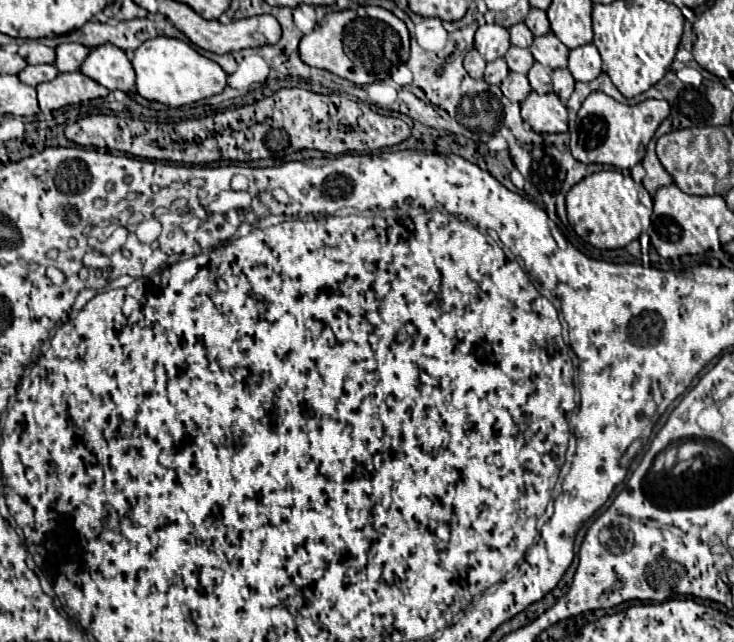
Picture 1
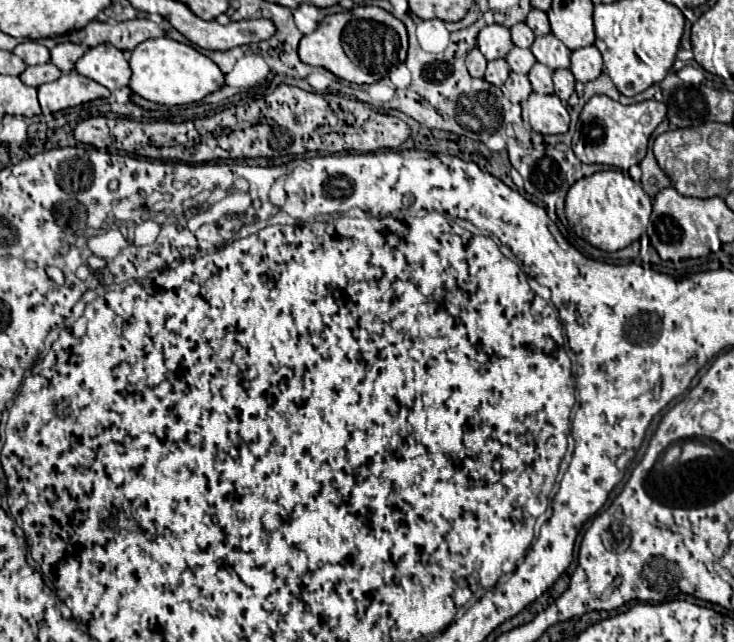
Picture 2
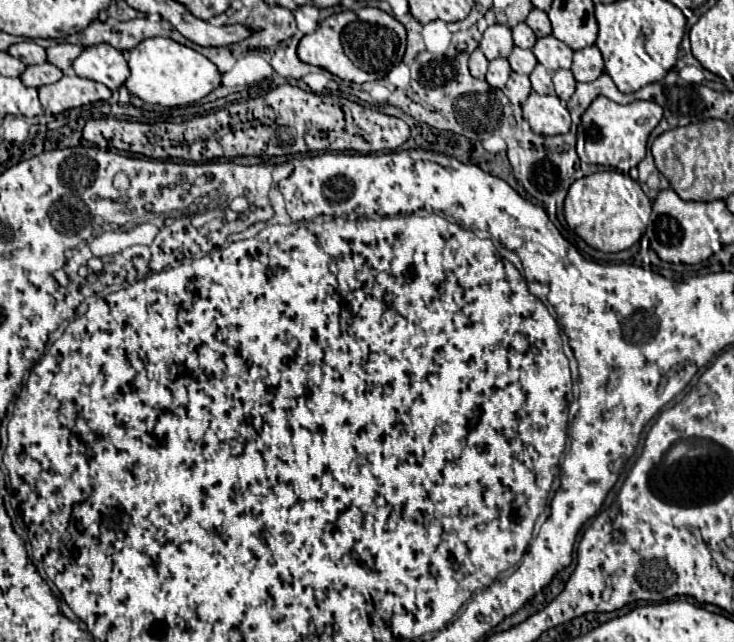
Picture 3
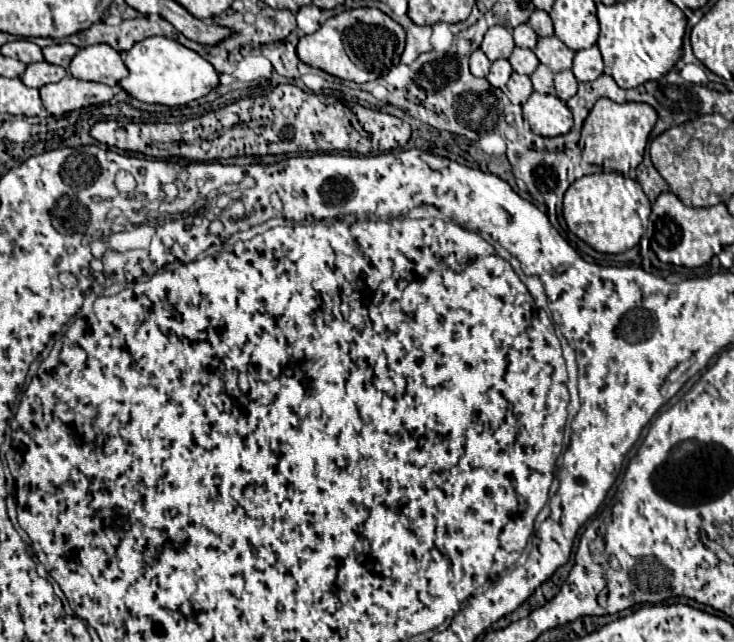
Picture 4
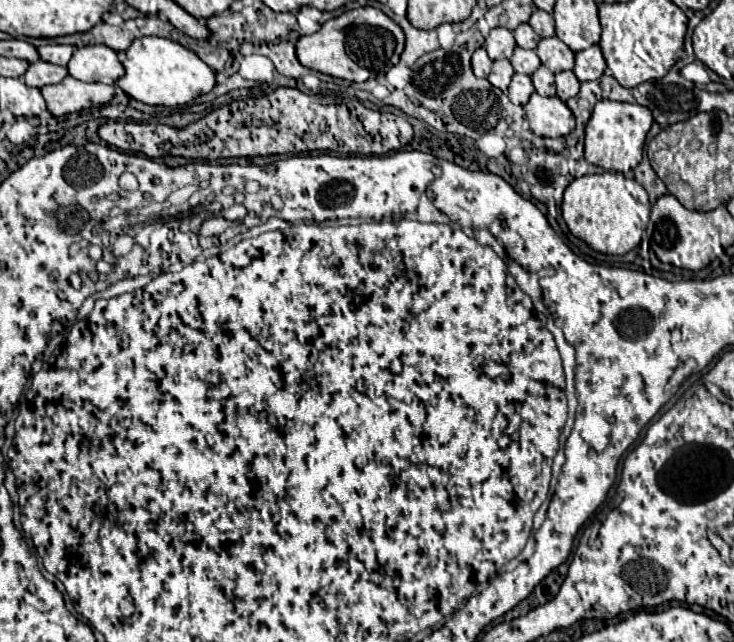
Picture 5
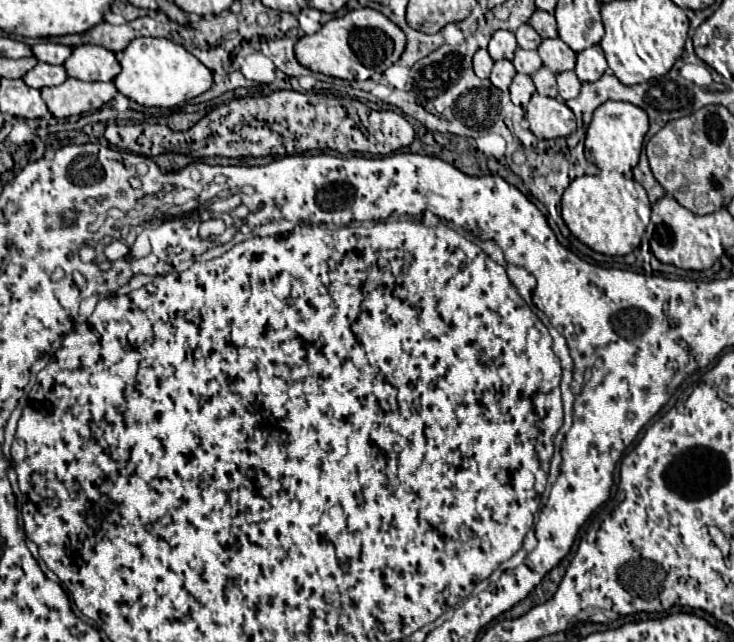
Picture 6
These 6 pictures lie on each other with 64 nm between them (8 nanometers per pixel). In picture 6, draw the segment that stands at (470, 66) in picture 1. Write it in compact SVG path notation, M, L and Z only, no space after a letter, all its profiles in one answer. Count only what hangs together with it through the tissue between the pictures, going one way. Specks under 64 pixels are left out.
M478 50L474 54L474 72L478 78L488 78L492 72L492 64L494 64L494 60L490 58L488 50Z

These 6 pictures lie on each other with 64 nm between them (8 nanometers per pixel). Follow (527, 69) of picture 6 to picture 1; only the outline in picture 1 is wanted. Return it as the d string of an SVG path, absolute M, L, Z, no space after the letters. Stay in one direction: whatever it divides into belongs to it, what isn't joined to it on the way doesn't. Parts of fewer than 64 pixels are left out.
M512 46L504 56L504 60L512 72L520 72L520 74L526 74L534 64L534 56L530 54L530 50L518 46Z

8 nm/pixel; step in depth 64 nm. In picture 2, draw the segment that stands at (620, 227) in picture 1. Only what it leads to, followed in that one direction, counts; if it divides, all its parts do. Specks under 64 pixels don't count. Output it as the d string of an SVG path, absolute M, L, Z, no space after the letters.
M602 170L578 180L566 196L566 220L572 230L592 246L604 252L616 252L630 246L646 232L650 224L652 199L642 186L620 170Z

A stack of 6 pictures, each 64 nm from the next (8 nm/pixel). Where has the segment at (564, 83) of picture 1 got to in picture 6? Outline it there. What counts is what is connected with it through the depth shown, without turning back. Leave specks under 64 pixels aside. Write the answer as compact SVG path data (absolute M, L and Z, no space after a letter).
M562 72L556 78L558 78L558 94L564 102L570 98L576 98L580 94L582 84L574 72Z

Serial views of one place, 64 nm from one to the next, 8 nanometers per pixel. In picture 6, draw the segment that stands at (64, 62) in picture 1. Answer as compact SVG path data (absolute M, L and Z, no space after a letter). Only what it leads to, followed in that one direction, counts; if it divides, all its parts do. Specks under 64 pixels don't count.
M42 42L32 46L32 54L46 64L64 64L64 60L70 56L72 48L62 46L62 44L52 44L52 42Z

